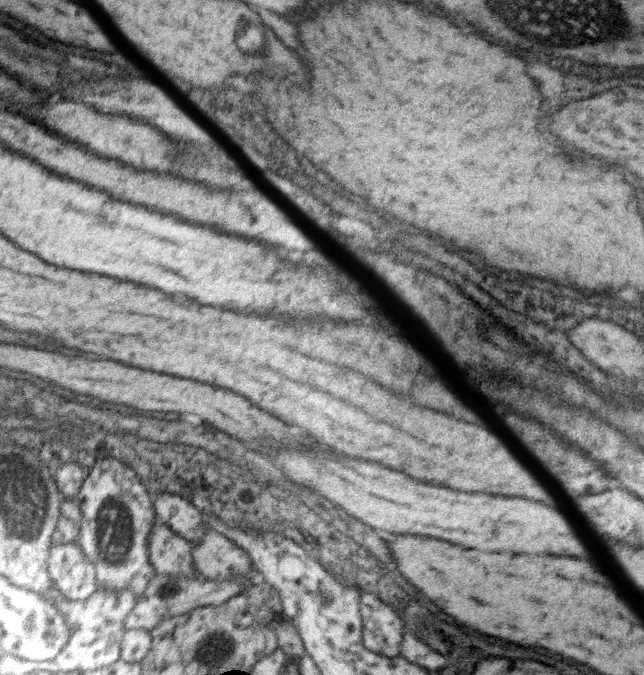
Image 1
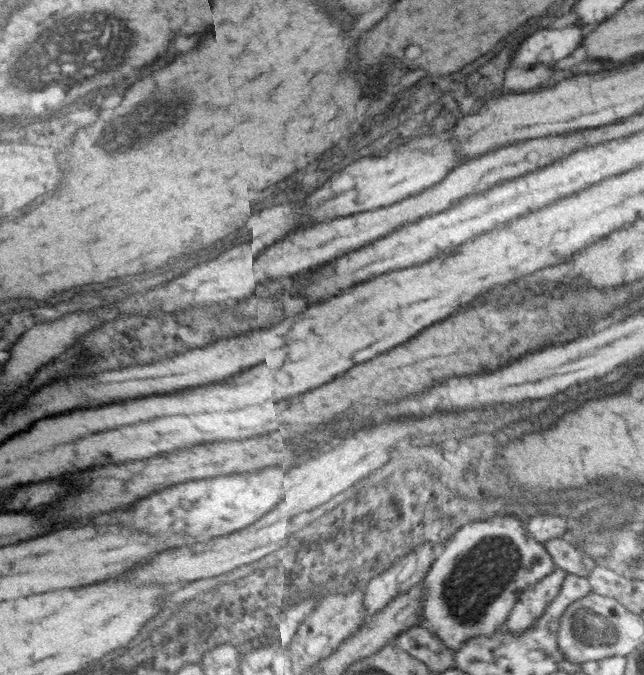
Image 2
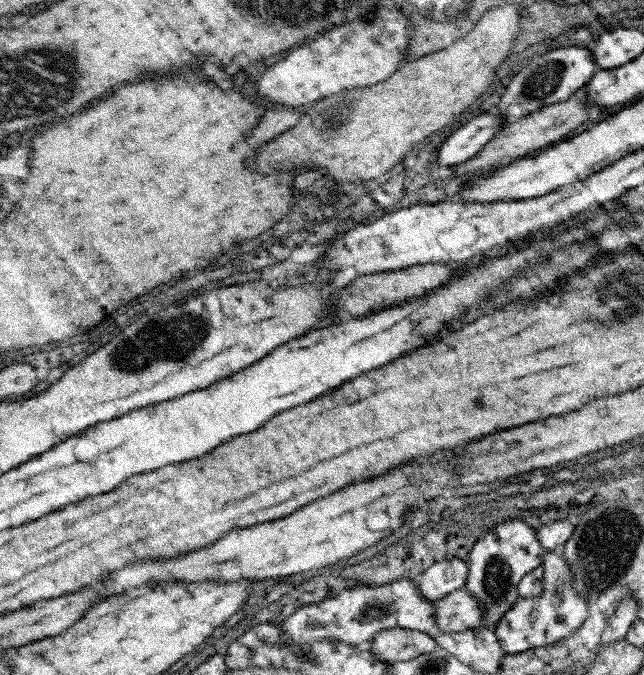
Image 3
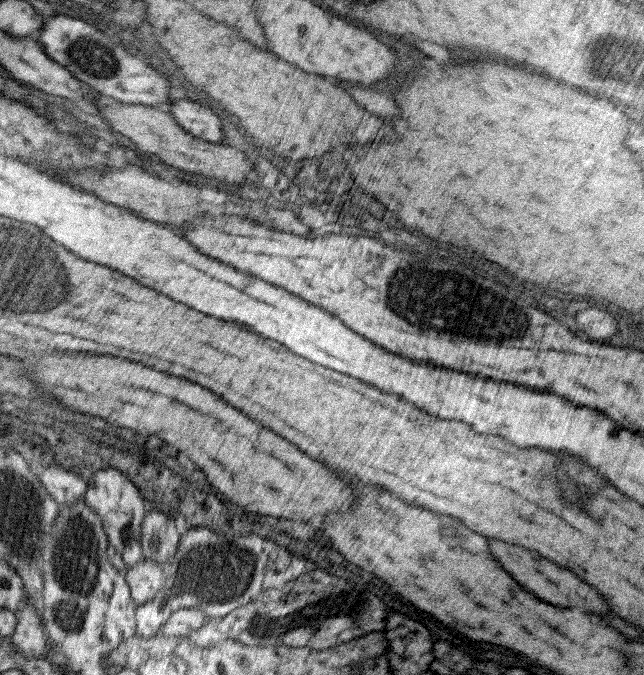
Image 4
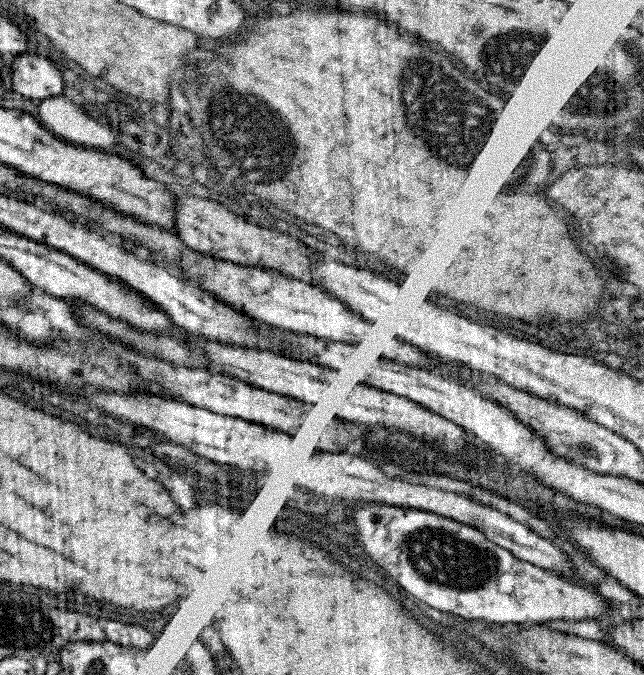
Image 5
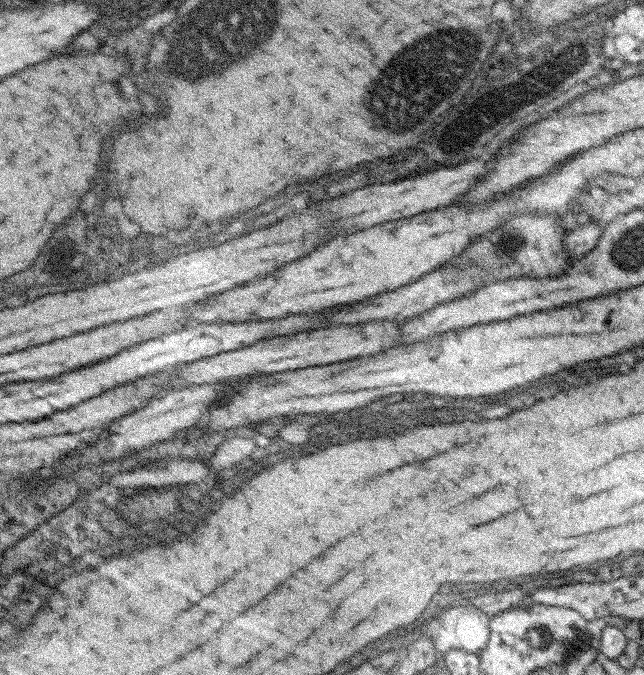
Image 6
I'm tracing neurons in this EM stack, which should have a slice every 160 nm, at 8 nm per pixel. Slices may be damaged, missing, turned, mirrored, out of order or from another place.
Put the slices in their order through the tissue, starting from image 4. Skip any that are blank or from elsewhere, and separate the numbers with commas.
4, 3, 1, 2, 5, 6

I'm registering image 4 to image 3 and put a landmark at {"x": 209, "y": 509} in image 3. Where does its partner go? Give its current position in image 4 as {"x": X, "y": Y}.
{"x": 420, "y": 471}

